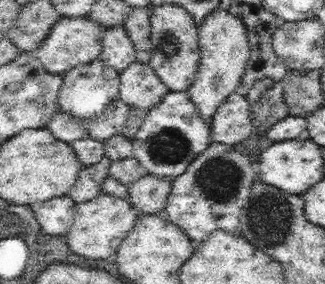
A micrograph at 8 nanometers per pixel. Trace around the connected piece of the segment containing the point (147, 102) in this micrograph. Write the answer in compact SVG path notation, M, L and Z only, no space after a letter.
M133 62L120 75L120 99L131 107L148 111L171 92L150 63Z

